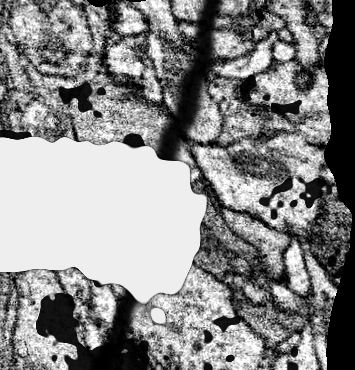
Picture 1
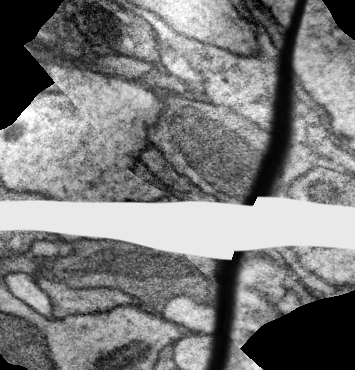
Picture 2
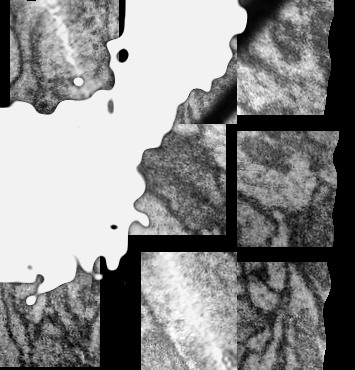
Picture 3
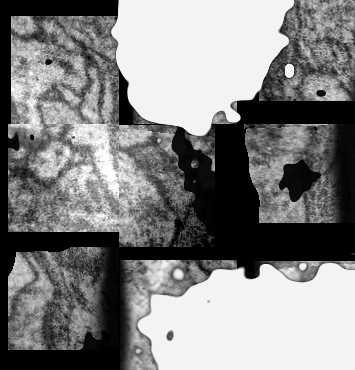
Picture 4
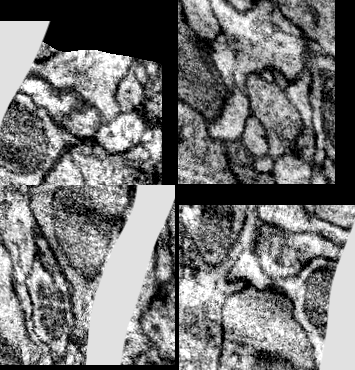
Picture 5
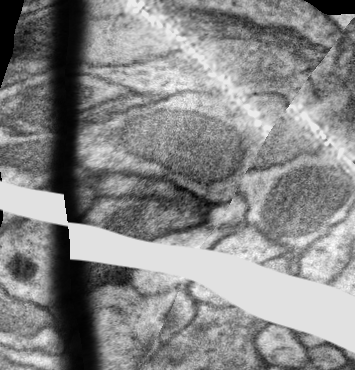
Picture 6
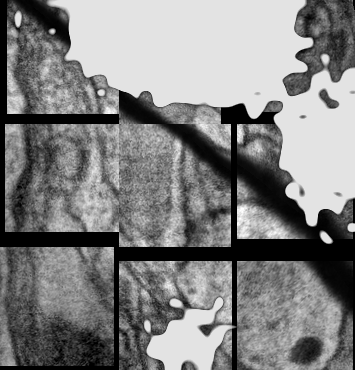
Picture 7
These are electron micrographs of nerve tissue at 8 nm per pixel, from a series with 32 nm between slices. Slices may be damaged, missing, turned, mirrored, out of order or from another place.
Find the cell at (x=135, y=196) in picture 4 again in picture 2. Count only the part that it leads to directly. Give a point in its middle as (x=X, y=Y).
(x=78, y=154)

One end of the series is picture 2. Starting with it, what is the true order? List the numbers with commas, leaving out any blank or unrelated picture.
2, 1, 3, 7, 6, 5, 4

